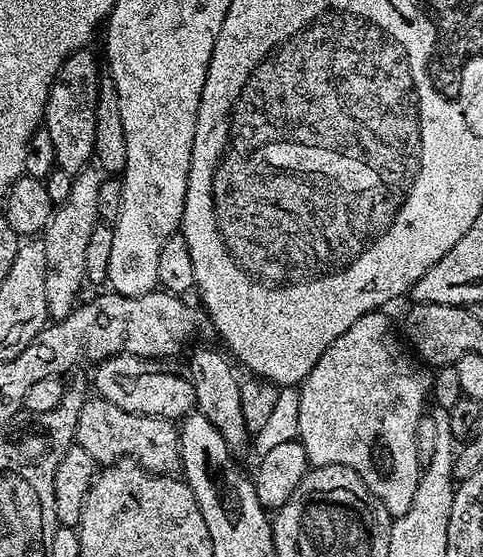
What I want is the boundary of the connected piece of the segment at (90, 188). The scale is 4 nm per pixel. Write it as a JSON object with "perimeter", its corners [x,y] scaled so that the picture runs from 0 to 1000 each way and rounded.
{"perimeter":[[[184,302],[149,320],[145,352],[133,364],[118,368],[108,381],[104,402],[91,411],[87,433],[95,445],[95,546],[99,569],[128,575],[145,567],[161,548],[157,533],[178,513],[178,445],[195,409],[207,399],[203,388],[203,338],[211,325],[205,303]]]}

